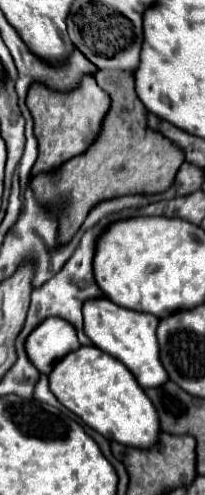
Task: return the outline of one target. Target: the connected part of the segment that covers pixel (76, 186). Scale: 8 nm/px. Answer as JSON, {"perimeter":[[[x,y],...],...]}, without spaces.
{"perimeter":[[[97,71],[97,83],[111,97],[111,109],[103,123],[103,133],[87,149],[87,153],[73,157],[53,173],[39,173],[29,187],[41,207],[45,207],[59,223],[57,243],[67,245],[83,225],[89,211],[107,199],[123,195],[155,195],[163,193],[175,179],[181,167],[183,153],[161,133],[151,133],[145,123],[145,107],[135,95],[133,73]]]}

